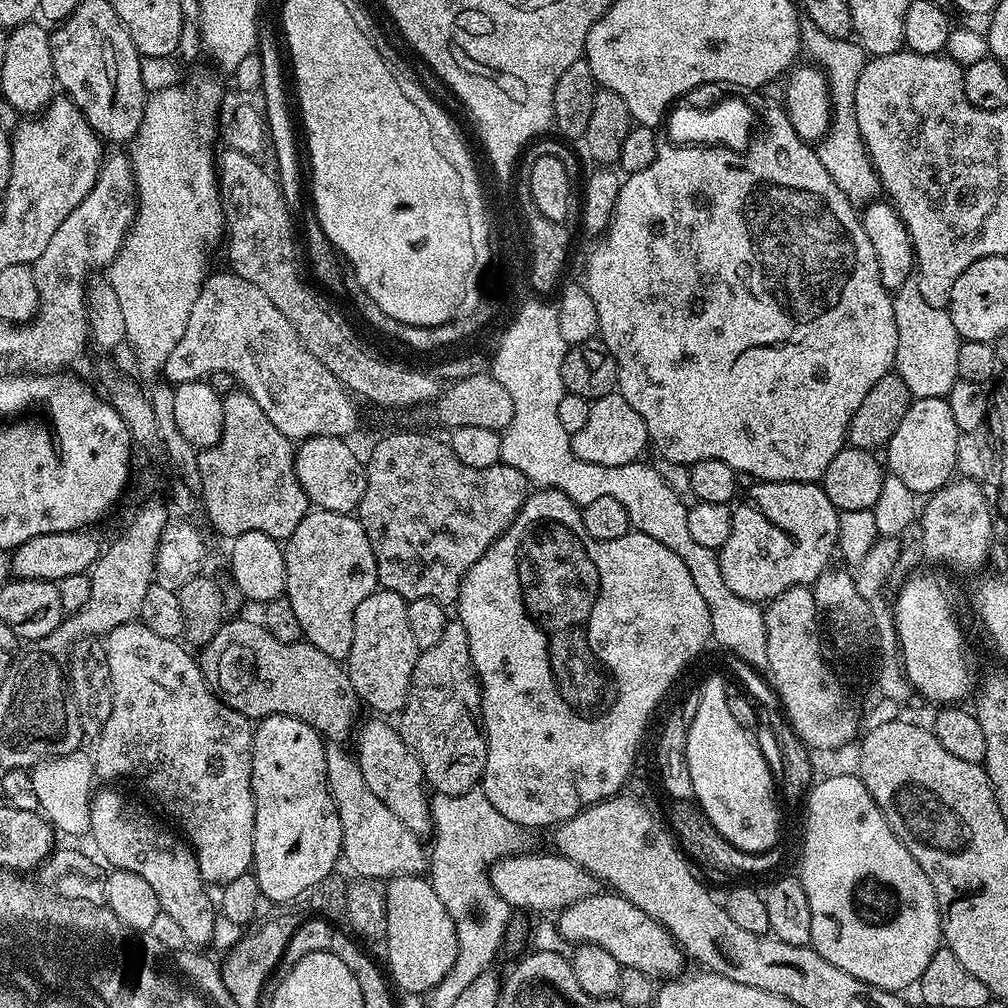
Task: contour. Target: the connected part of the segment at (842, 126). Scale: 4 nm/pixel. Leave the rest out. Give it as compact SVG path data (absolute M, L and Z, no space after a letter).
M805 23L800 29L800 43L805 53L812 55L813 65L828 79L828 95L832 98L832 125L825 139L815 145L822 166L830 173L830 178L838 182L838 190L846 194L853 206L865 206L881 195L880 179L870 162L870 154L862 142L858 130L858 118L854 110L854 90L858 86L858 74L862 74L866 63L866 53L855 39L830 38L818 26Z

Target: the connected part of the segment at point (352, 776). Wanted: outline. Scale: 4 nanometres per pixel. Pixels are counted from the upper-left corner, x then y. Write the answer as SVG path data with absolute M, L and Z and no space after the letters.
M325 743L326 778L338 818L342 822L342 856L360 878L387 882L394 876L424 876L430 856L421 841L366 786L355 755L344 744Z

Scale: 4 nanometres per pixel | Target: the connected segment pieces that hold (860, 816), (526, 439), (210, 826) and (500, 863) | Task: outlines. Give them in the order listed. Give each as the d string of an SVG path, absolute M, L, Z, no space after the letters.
M859 775L852 776L828 776L825 780L817 779L812 784L806 796L808 802L808 825L804 828L804 857L800 860L800 872L798 879L806 890L806 898L810 898L810 934L812 935L811 947L815 948L826 962L834 962L838 970L846 970L846 974L854 974L854 978L862 978L862 982L870 982L887 992L903 993L904 988L908 988L919 981L922 970L926 970L930 958L942 946L942 933L940 930L940 911L938 902L934 898L934 886L930 886L930 878L926 878L926 870L914 862L914 854L906 850L906 846L896 837L894 830L886 822L882 810L870 798L870 790L860 781Z
M545 303L524 308L490 371L495 380L506 386L510 398L514 398L512 425L504 429L500 438L500 463L514 466L514 470L527 478L529 485L537 489L558 490L578 506L595 502L598 498L614 498L622 502L622 506L626 506L626 514L630 514L635 531L658 538L662 546L670 546L670 550L674 550L682 562L686 562L686 570L690 570L690 578L694 578L698 594L702 594L702 598L706 598L706 606L710 606L712 640L720 643L725 653L745 660L754 669L767 669L764 608L759 603L734 595L726 586L720 573L719 555L713 549L694 542L686 526L689 505L683 504L678 494L666 486L655 466L645 462L617 468L594 466L590 462L582 462L582 458L572 452L571 435L562 428L558 418L558 402L565 394L562 362L568 350L569 345L564 343L558 330L555 307Z
M139 619L114 626L103 646L104 659L110 662L114 707L106 726L102 726L102 734L94 740L97 777L104 782L124 780L127 776L137 780L180 823L179 831L196 853L200 877L215 886L234 882L234 878L251 869L254 854L253 721L220 701L206 682L197 657L180 640L154 634Z
M525 850L515 856L504 856L488 869L488 880L494 886L496 893L507 902L509 908L513 910L525 908L528 912L544 912L540 914L552 914L548 912L559 914L574 902L578 902L582 898L590 898L602 888L601 881L588 873L586 869L552 850L549 852Z

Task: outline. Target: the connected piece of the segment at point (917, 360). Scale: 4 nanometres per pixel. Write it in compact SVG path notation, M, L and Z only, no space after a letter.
M907 282L894 292L892 305L894 322L898 326L895 375L900 376L902 382L906 382L915 399L947 397L958 378L958 346L961 342L947 308L930 306L930 302L922 298L922 294L912 282Z

